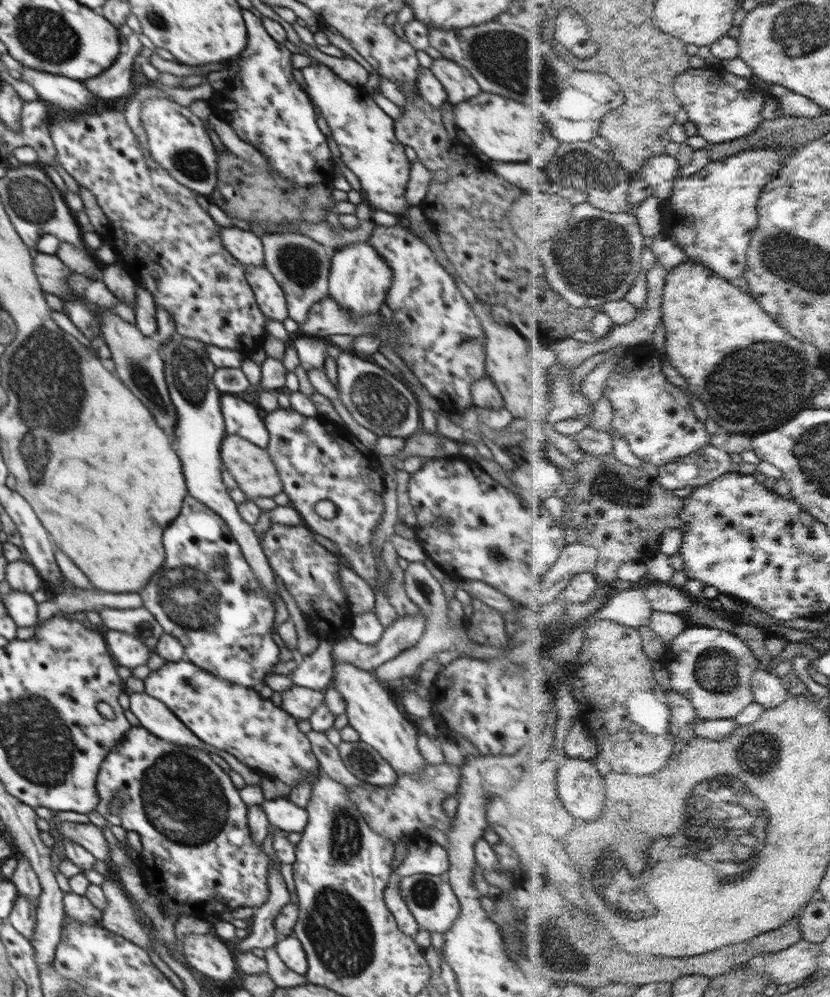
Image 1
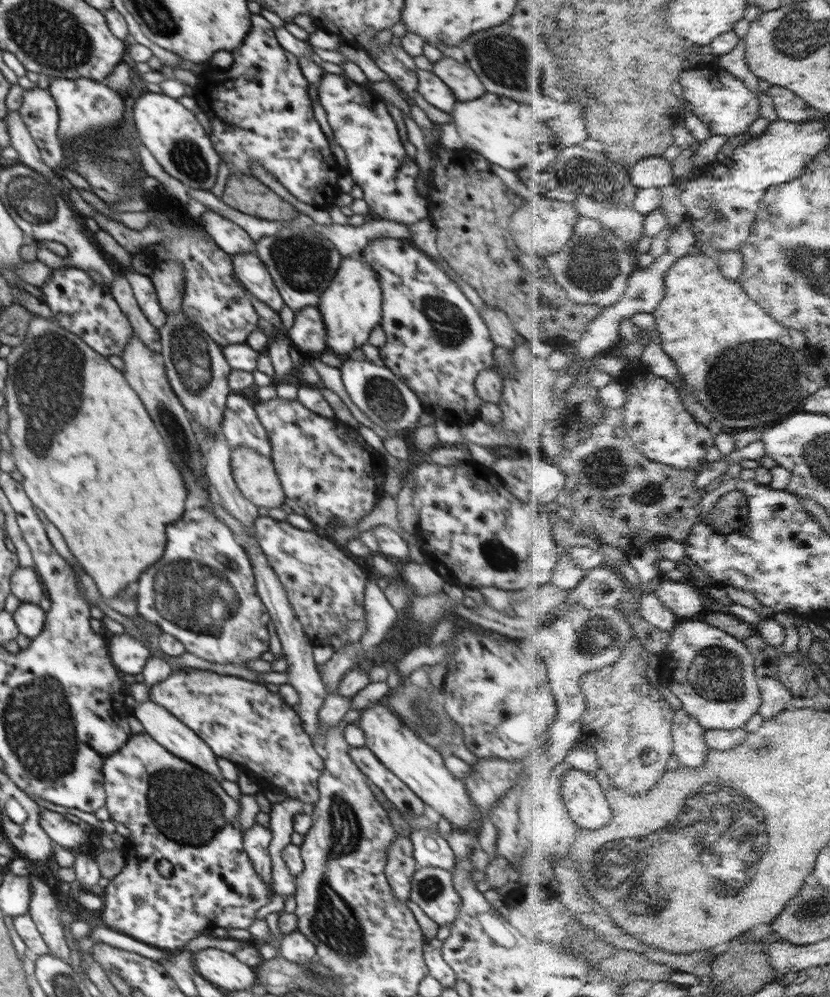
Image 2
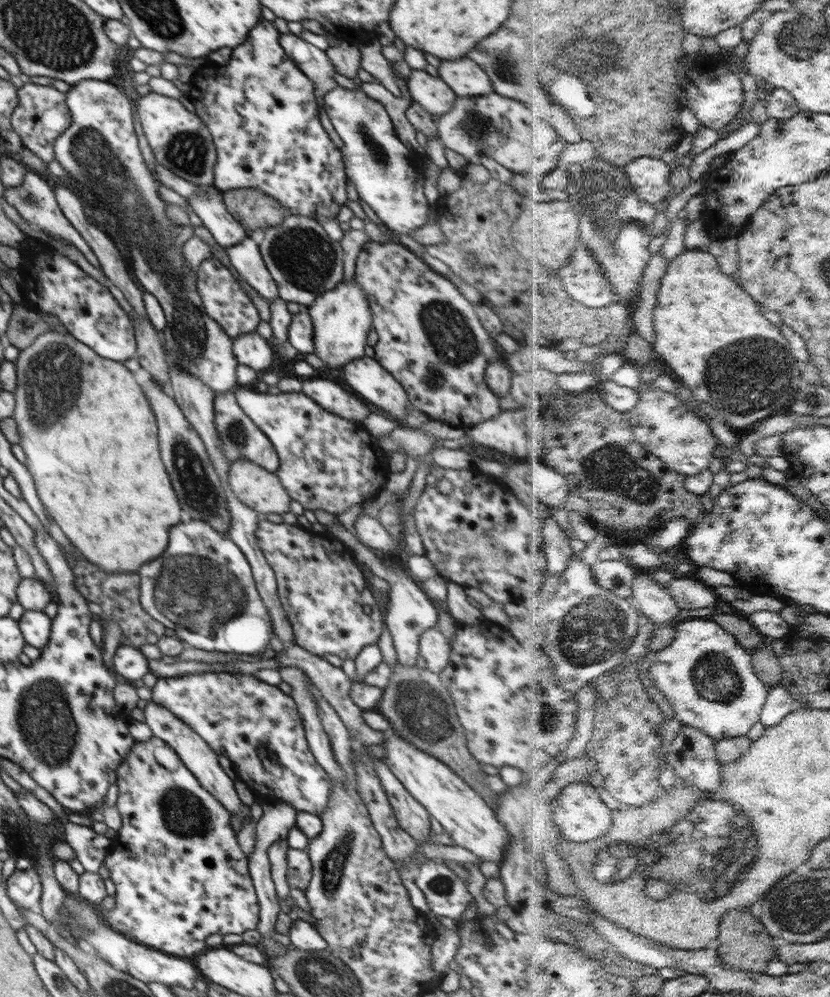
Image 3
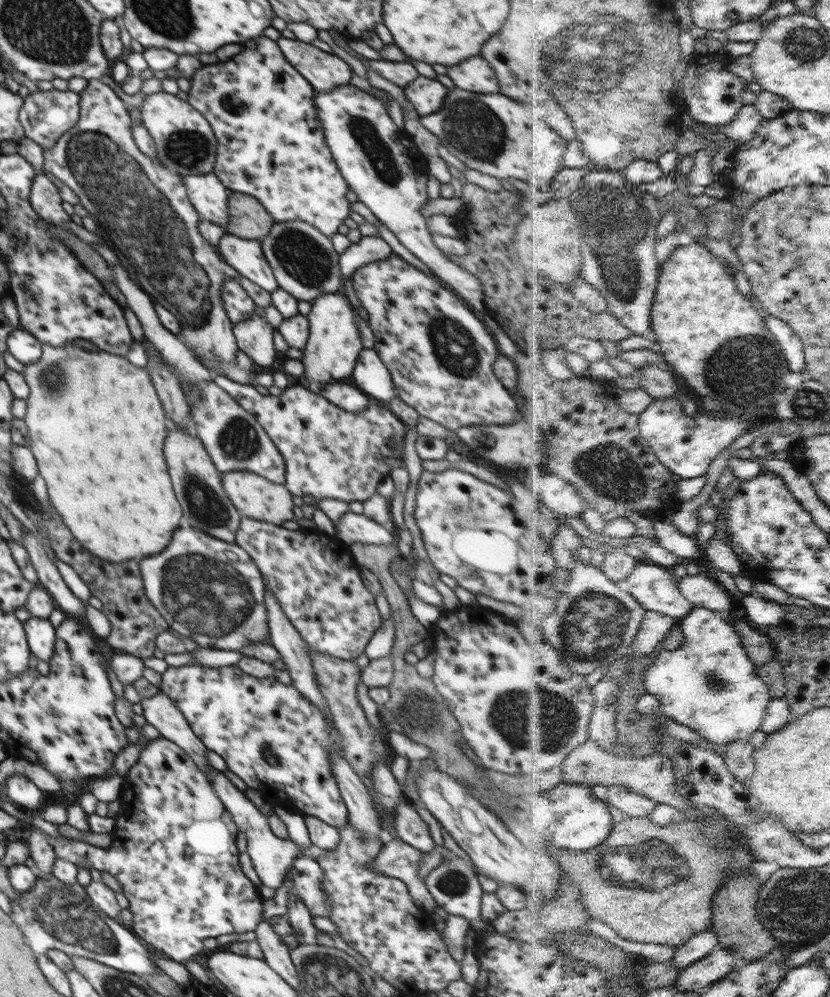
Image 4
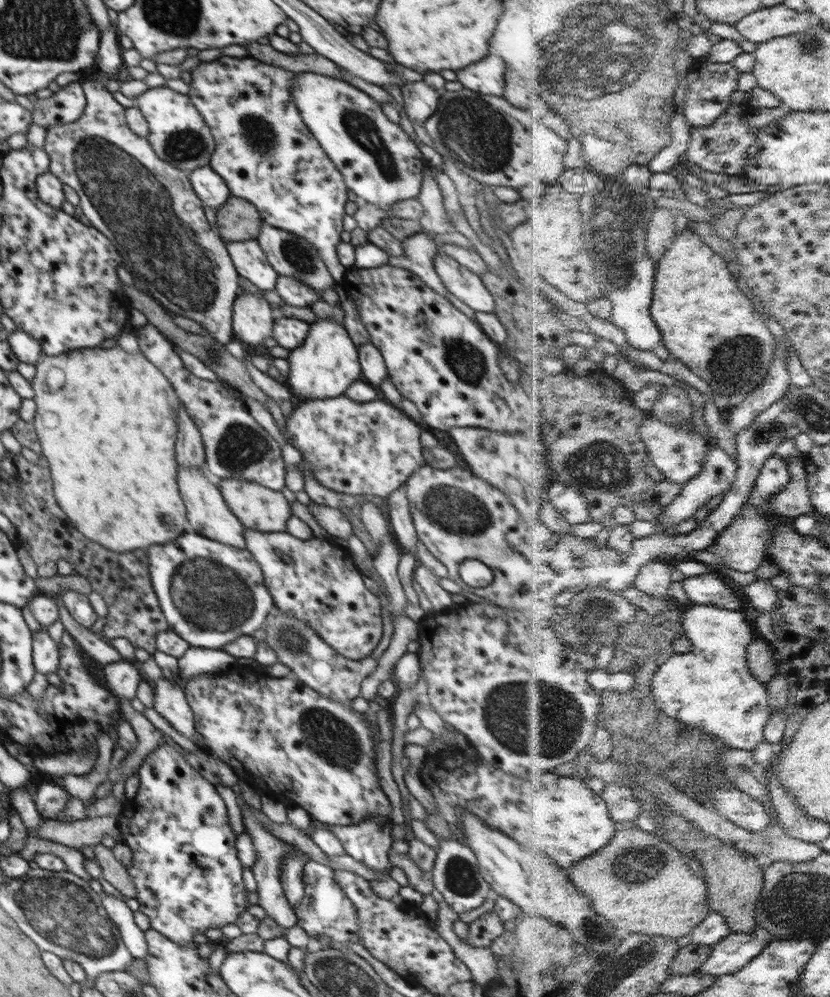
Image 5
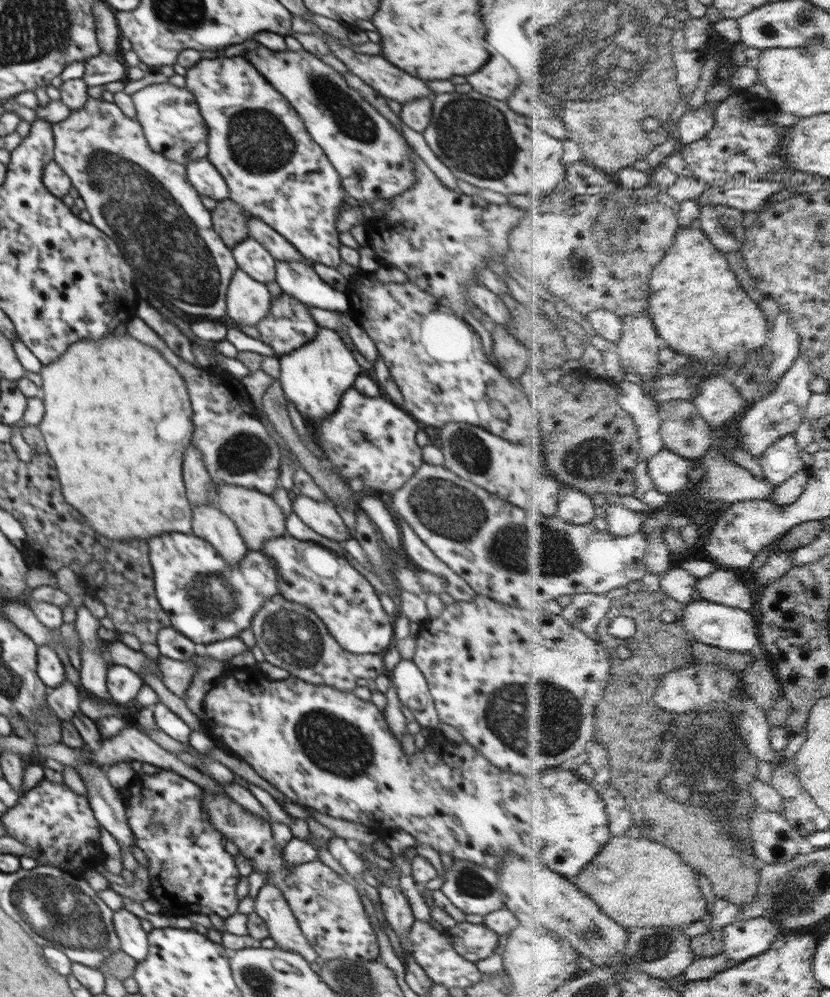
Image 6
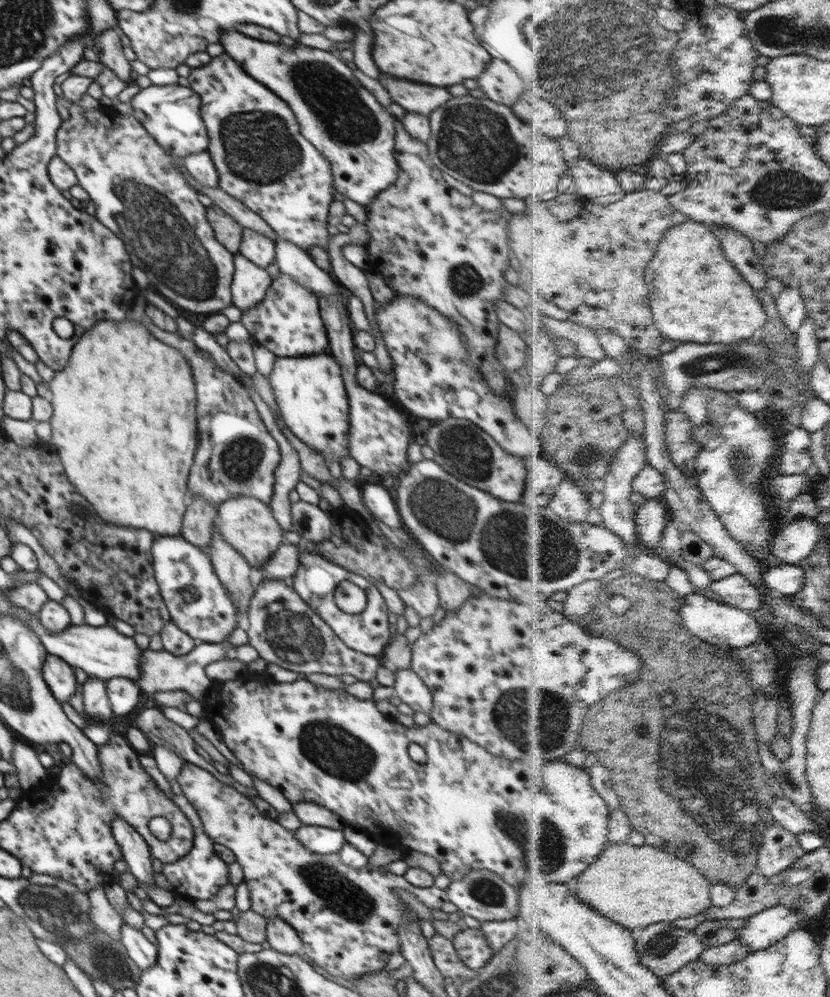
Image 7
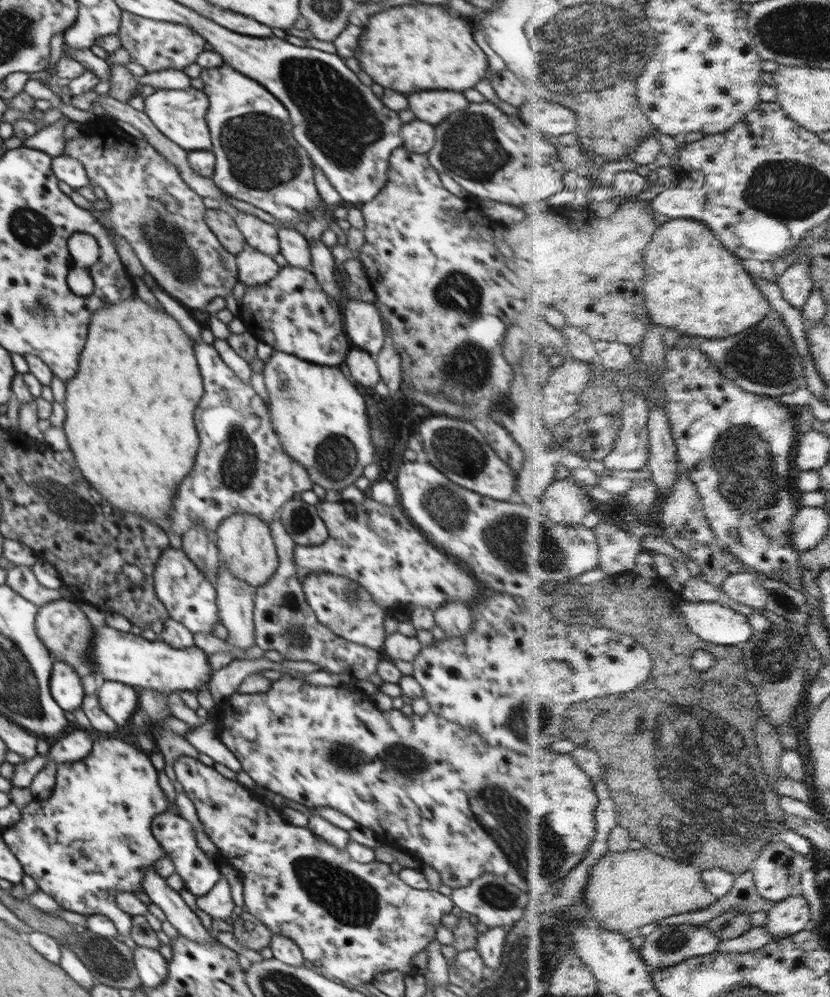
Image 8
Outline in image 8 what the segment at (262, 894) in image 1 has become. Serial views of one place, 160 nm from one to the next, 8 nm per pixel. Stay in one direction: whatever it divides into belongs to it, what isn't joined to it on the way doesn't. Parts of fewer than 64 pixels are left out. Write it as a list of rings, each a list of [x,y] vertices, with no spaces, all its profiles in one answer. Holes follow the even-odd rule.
[[[157,771],[157,777],[160,788],[167,796],[167,809],[153,818],[151,831],[154,839],[156,839],[160,847],[164,849],[164,853],[170,855],[174,866],[176,866],[174,872],[182,878],[184,888],[196,897],[205,896],[205,894],[208,894],[216,885],[216,882],[222,878],[220,867],[214,859],[208,857],[198,848],[196,833],[194,832],[192,824],[181,817],[181,815],[176,814],[174,809],[172,809],[173,804],[175,804],[177,792],[174,790],[170,778],[166,775],[165,771]]]

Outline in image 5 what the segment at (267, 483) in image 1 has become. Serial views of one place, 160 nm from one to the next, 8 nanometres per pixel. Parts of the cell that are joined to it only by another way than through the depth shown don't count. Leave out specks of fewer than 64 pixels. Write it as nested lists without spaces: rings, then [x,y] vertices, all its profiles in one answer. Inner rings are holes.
[[[224,478],[215,480],[227,508],[238,517],[245,528],[264,532],[284,532],[286,521],[292,515],[291,507],[281,491],[274,491],[251,480]]]

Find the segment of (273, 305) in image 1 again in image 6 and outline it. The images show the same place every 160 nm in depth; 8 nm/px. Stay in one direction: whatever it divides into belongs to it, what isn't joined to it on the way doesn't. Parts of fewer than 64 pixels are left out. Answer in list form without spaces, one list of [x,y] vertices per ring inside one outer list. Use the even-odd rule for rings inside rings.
[[[248,236],[231,248],[231,251],[238,269],[263,283],[275,280],[277,260],[256,239]]]

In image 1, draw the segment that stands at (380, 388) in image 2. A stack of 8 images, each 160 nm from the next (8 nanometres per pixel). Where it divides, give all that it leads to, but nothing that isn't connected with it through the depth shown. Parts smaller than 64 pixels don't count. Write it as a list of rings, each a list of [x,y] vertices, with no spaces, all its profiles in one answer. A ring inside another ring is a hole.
[[[351,353],[336,354],[338,394],[352,418],[378,437],[392,436],[405,440],[421,432],[421,405],[408,386],[372,360],[365,361]]]

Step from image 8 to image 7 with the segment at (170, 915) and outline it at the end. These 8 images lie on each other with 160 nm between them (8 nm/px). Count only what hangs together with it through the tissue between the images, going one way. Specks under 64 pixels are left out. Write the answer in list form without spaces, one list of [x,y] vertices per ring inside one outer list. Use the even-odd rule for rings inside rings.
[[[123,818],[112,821],[112,836],[122,852],[122,859],[128,865],[130,874],[134,875],[140,887],[156,887],[150,848],[144,838]]]

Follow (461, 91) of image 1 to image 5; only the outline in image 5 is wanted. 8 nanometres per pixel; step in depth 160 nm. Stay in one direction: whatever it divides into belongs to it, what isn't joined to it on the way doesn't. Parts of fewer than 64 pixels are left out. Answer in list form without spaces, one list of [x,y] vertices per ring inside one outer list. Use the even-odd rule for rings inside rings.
[[[486,56],[480,62],[458,70],[458,82],[474,92],[502,97],[505,86],[506,64],[500,56]]]

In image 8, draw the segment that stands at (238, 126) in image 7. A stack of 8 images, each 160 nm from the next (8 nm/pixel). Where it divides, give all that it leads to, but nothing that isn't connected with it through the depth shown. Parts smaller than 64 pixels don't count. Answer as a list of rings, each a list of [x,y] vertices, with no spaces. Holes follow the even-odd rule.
[[[229,64],[202,69],[200,78],[204,80],[204,92],[210,100],[210,108],[206,114],[206,122],[211,134],[213,148],[210,150],[215,156],[215,169],[212,179],[222,193],[228,197],[244,200],[256,208],[268,212],[280,220],[276,228],[289,228],[302,231],[312,218],[304,222],[307,210],[321,205],[322,199],[314,183],[314,169],[307,150],[294,138],[292,123],[286,107],[270,94],[259,82],[250,80],[241,72],[234,70]]]

